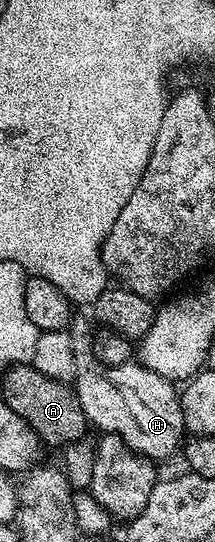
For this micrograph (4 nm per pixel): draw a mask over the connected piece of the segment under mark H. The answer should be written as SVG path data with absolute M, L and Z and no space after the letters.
M89 337L74 338L74 355L76 377L72 389L93 429L95 426L102 434L120 436L124 444L151 460L170 458L177 450L179 453L184 442L184 416L179 391L174 391L175 383L171 379L162 378L134 360L119 366L105 366L94 357Z

